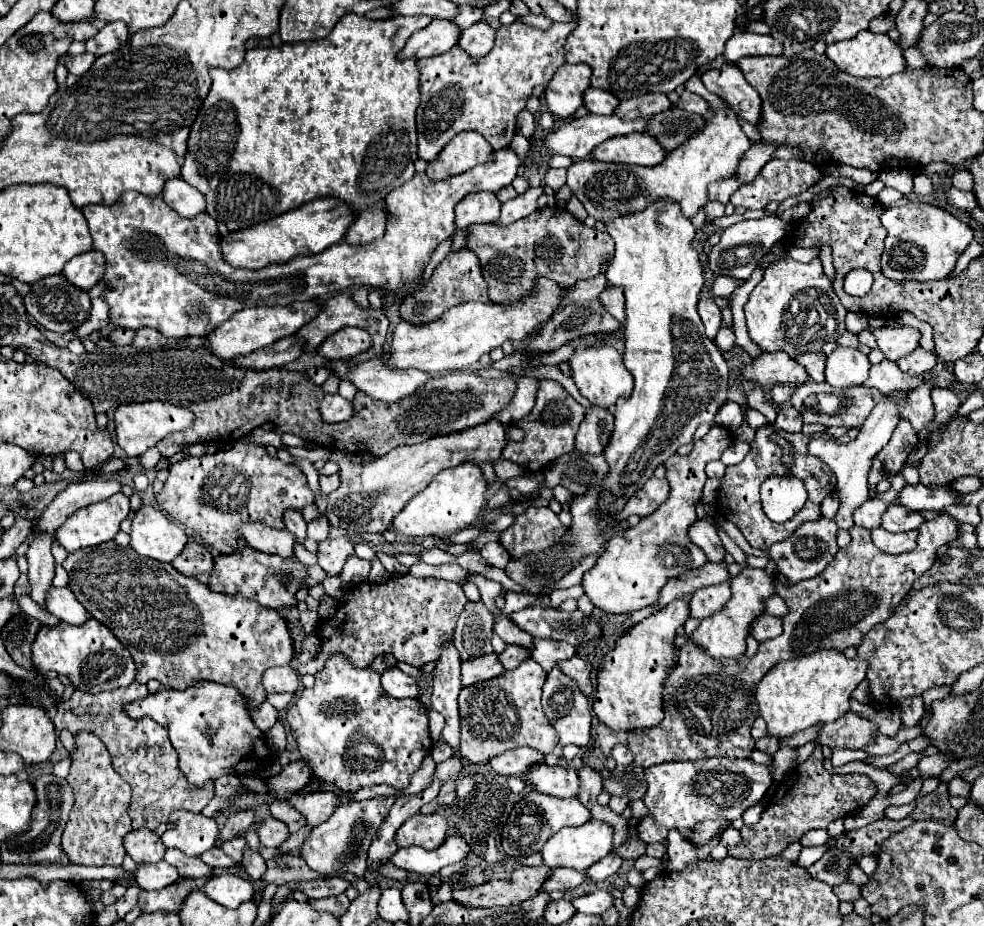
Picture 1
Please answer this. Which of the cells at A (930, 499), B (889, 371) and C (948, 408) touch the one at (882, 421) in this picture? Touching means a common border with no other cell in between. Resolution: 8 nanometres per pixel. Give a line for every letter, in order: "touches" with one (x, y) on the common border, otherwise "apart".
A: apart
B: touches (897, 391)
C: apart

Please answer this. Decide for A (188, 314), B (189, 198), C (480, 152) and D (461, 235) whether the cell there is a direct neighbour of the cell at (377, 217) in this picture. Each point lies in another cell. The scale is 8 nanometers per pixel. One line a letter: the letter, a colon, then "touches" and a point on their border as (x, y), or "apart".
A: touches (375, 239)
B: apart
C: apart
D: apart

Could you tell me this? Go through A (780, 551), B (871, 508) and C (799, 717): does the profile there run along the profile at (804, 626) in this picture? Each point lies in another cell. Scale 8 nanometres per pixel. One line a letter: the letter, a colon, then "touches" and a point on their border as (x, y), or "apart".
A: touches (817, 573)
B: touches (862, 527)
C: touches (784, 660)

